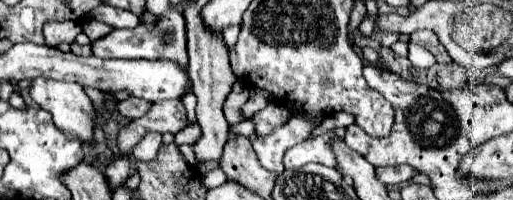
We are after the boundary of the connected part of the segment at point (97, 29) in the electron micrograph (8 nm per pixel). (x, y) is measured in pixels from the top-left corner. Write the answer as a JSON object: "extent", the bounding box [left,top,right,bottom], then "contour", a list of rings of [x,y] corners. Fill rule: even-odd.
{"extent":[82,19,114,41],"contour":[[[90,19],[90,21],[86,21],[86,23],[82,25],[82,31],[88,35],[90,41],[98,41],[98,39],[106,37],[108,33],[112,33],[114,27],[112,27],[112,25],[106,25],[106,23],[100,23],[100,21],[96,21],[96,19]]]}

